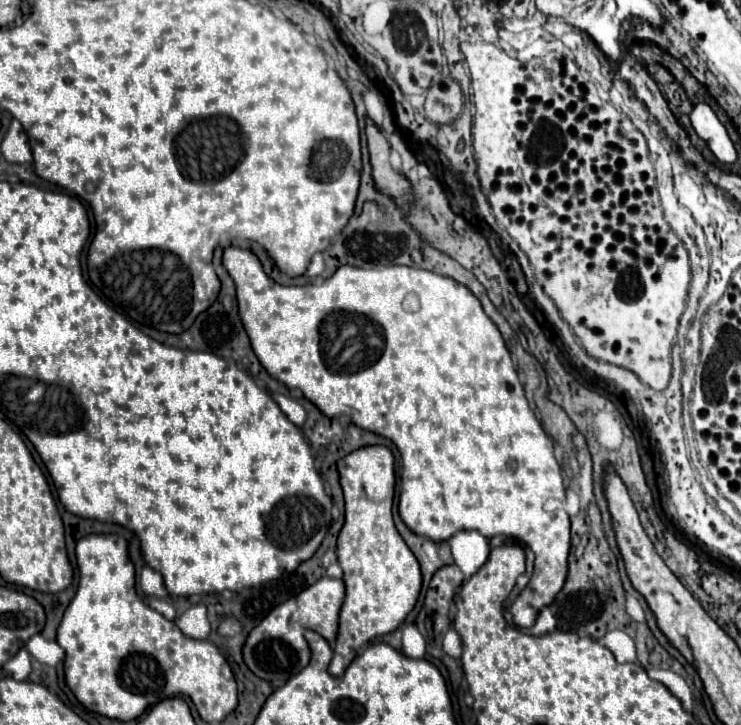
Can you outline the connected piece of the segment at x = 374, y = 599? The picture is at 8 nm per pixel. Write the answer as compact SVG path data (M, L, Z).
M372 445L346 455L336 463L344 491L344 525L338 533L336 555L344 571L346 595L340 609L338 637L330 675L342 677L356 653L374 637L394 631L416 605L422 577L420 567L392 521L394 503L394 455L388 447Z

